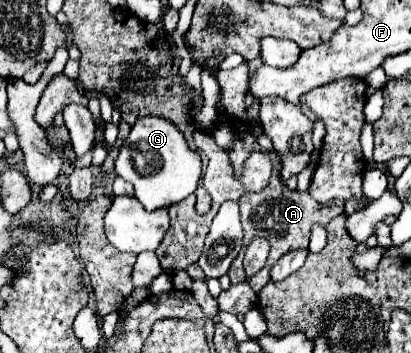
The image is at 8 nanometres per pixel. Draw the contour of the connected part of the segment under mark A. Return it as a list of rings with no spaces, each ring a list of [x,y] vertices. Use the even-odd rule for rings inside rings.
[[[271,151],[267,155],[273,161],[273,177],[271,177],[269,185],[261,193],[247,193],[247,195],[243,195],[239,199],[239,209],[241,209],[241,223],[243,223],[243,245],[247,245],[255,235],[257,237],[265,237],[269,241],[269,245],[271,245],[269,257],[267,257],[265,267],[259,273],[255,273],[253,277],[247,277],[243,267],[241,267],[245,249],[241,249],[237,259],[233,261],[233,265],[229,269],[229,277],[231,277],[233,285],[241,283],[243,279],[247,279],[247,283],[251,283],[251,289],[255,293],[259,293],[269,283],[269,271],[271,271],[271,267],[277,263],[277,259],[283,253],[293,251],[293,249],[307,249],[309,247],[309,235],[311,235],[309,231],[313,229],[313,225],[323,225],[325,227],[333,217],[343,213],[343,203],[341,201],[331,201],[329,205],[321,207],[321,203],[311,199],[311,195],[301,193],[301,191],[291,191],[279,177],[281,161],[279,161],[277,153]]]

